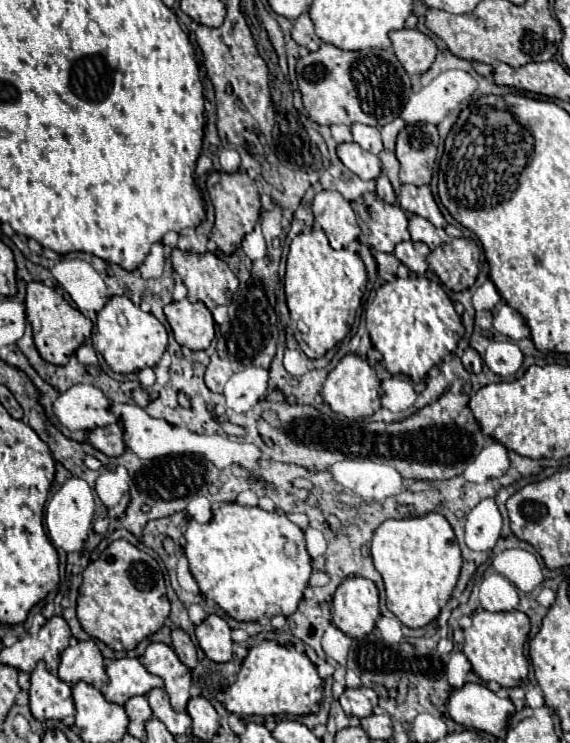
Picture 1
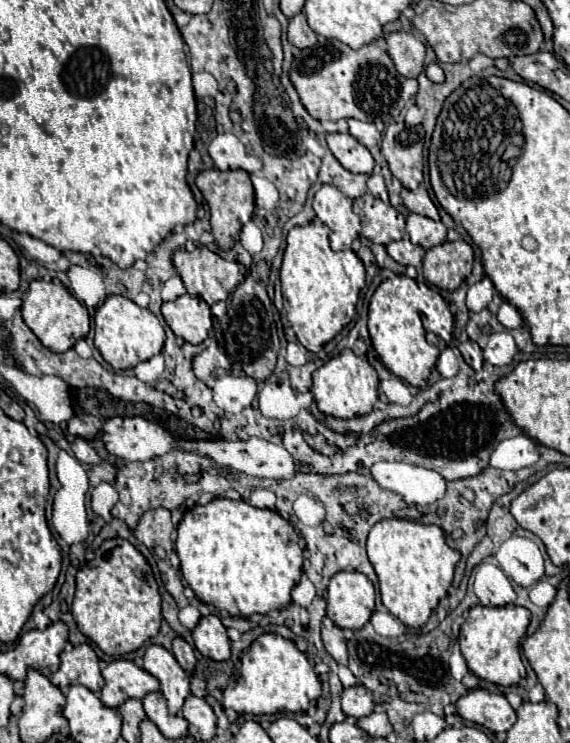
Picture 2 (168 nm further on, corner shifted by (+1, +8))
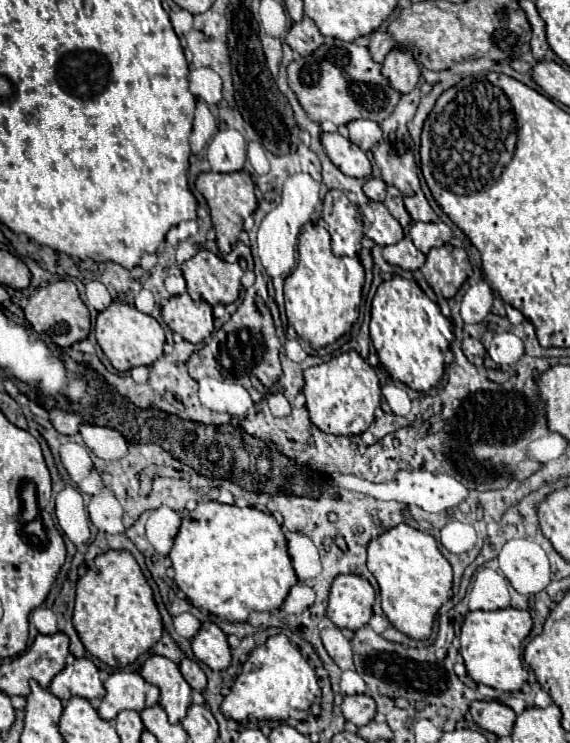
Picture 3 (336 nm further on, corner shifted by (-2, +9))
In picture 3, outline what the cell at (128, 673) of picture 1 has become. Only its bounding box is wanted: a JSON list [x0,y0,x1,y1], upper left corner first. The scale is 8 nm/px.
[98,672,160,720]

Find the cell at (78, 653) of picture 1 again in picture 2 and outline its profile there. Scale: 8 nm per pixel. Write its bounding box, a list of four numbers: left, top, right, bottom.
[51,643,103,691]

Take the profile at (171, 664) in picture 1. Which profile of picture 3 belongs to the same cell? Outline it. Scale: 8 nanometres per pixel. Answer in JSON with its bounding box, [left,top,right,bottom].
[142,656,192,724]

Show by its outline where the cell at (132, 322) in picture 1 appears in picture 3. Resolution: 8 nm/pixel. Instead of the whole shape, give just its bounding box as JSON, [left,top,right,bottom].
[94,302,166,372]

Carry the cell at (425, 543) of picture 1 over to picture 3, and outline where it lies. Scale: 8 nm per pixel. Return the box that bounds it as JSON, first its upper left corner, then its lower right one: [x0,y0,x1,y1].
[368,524,452,638]

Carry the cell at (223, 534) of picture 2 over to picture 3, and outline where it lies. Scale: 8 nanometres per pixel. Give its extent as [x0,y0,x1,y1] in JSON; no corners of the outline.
[168,500,296,622]

